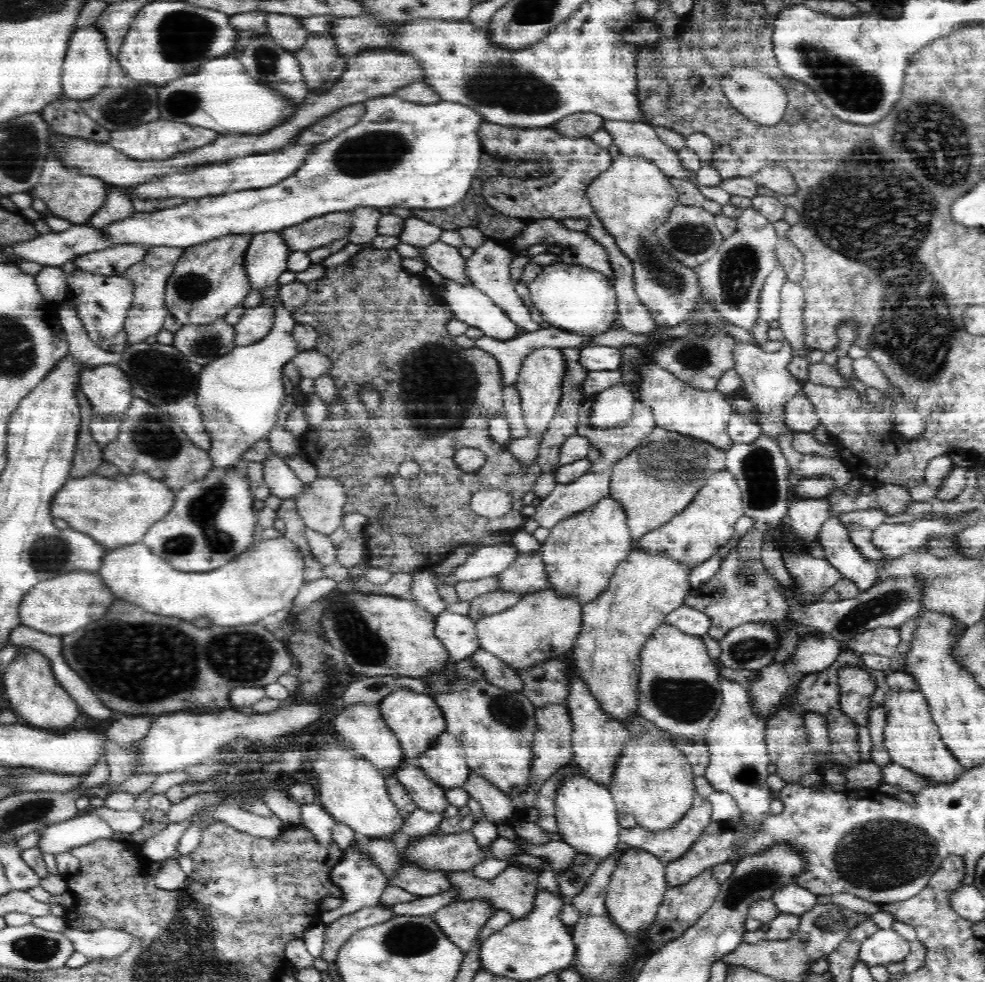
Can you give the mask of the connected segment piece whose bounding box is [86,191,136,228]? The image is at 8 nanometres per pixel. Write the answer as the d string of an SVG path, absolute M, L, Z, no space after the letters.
M112 191L106 197L104 207L86 224L95 228L104 228L114 223L126 221L135 214L135 207L130 198L123 195L120 191Z

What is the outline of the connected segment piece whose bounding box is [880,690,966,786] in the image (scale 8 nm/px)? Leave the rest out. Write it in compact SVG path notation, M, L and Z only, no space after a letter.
M889 691L886 701L880 705L888 710L887 724L884 730L883 746L891 755L892 763L899 764L901 767L912 771L914 775L921 776L937 786L950 786L966 770L960 763L957 763L956 757L945 747L942 742L939 729L932 719L928 702L919 691Z

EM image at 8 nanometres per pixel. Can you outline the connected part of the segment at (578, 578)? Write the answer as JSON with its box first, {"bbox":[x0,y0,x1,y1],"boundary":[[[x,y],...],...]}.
{"bbox":[539,494,634,605],"boundary":[[[610,494],[600,497],[595,505],[590,505],[588,508],[581,509],[579,513],[565,517],[551,528],[550,536],[539,550],[547,567],[547,575],[551,579],[551,588],[555,589],[557,593],[578,594],[583,605],[592,602],[608,588],[616,568],[631,554],[634,547],[632,546],[633,539],[631,529],[627,525],[626,509],[619,500]]]}

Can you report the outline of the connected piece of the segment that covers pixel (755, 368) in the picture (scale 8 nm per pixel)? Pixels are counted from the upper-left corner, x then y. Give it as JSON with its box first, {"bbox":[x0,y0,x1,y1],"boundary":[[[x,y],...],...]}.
{"bbox":[734,339,803,419],"boundary":[[[735,339],[735,342],[737,346],[734,349],[734,369],[743,380],[743,388],[746,390],[744,394],[754,406],[754,417],[762,415],[783,419],[787,402],[803,392],[803,385],[786,368],[790,359],[794,357],[792,346],[785,339],[782,350],[770,353],[764,352],[759,346],[738,341],[738,339]]]}

